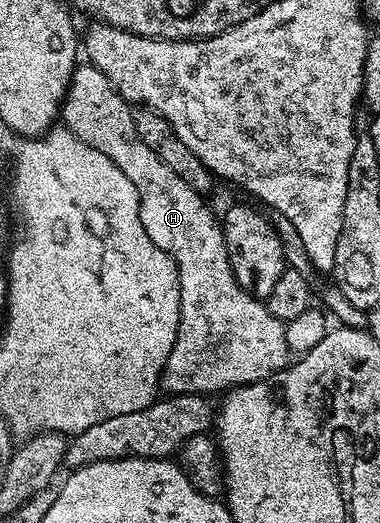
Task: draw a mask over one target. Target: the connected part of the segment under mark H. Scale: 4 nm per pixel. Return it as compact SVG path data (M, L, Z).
M82 64L75 68L70 86L66 89L66 97L60 110L61 124L84 143L88 143L88 147L96 147L96 151L108 155L108 159L112 159L112 163L116 163L116 167L120 167L120 171L124 171L124 175L132 179L132 187L136 187L138 192L140 223L148 239L152 239L156 247L170 254L178 268L182 318L178 324L172 355L168 355L166 371L160 382L161 388L170 395L221 394L233 389L235 385L251 385L287 368L292 361L290 341L286 338L287 326L270 314L265 300L253 297L240 287L240 283L236 283L236 275L232 275L232 263L228 259L228 247L222 234L222 222L217 216L214 218L213 211L206 206L207 198L197 193L188 183L184 183L184 179L180 179L180 175L176 175L176 171L172 171L172 167L161 161L156 151L152 151L152 147L148 147L148 143L138 137L134 126L134 109L130 102L119 95L116 87L112 87L110 80L95 65Z

